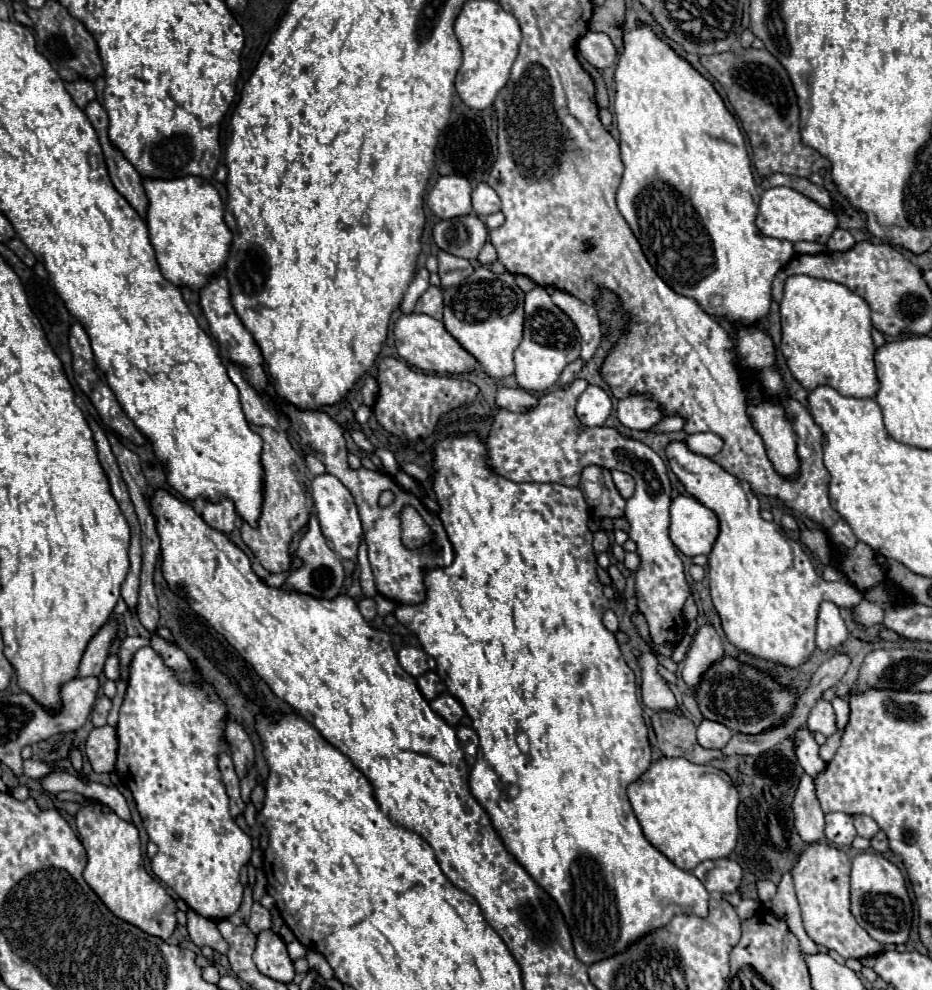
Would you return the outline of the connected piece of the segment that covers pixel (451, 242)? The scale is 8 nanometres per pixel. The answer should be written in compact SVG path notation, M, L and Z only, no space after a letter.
M476 215L454 217L434 225L434 241L438 249L464 259L476 259L486 237L486 225Z

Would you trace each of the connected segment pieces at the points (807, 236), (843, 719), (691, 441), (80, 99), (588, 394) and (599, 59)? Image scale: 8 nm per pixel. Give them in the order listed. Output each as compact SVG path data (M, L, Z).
M772 187L764 191L756 215L756 227L760 229L762 235L766 237L776 237L776 239L786 239L786 241L816 241L816 243L826 243L832 231L836 229L838 219L832 211L824 209L816 201L808 199L806 195L790 189L790 187Z
M834 697L832 699L832 707L836 711L836 725L838 725L838 729L842 729L848 723L848 715L850 715L848 701L844 701L842 697Z
M694 433L686 437L686 445L696 455L714 457L722 449L722 439L714 433Z
M82 79L82 81L66 83L66 91L70 93L70 97L74 99L74 103L76 103L80 109L86 109L86 105L96 99L92 83L90 83L90 81L84 81L84 79Z
M588 385L586 391L578 397L576 415L586 427L600 427L612 411L610 397L598 385Z
M588 31L584 37L578 39L578 51L596 69L612 67L618 59L616 49L614 49L614 45L606 33Z

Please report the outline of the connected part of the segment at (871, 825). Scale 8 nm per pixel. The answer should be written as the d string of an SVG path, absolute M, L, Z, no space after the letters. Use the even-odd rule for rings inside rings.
M854 815L854 827L856 827L858 835L866 837L866 839L872 839L874 833L880 829L876 825L876 821L872 817L868 817L868 815Z

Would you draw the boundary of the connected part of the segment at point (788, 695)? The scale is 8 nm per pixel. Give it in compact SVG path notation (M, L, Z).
M724 657L714 663L702 677L696 701L706 719L718 721L738 733L762 733L762 729L774 727L790 715L790 705L796 701L796 691L780 687L766 673L744 665L732 657Z

